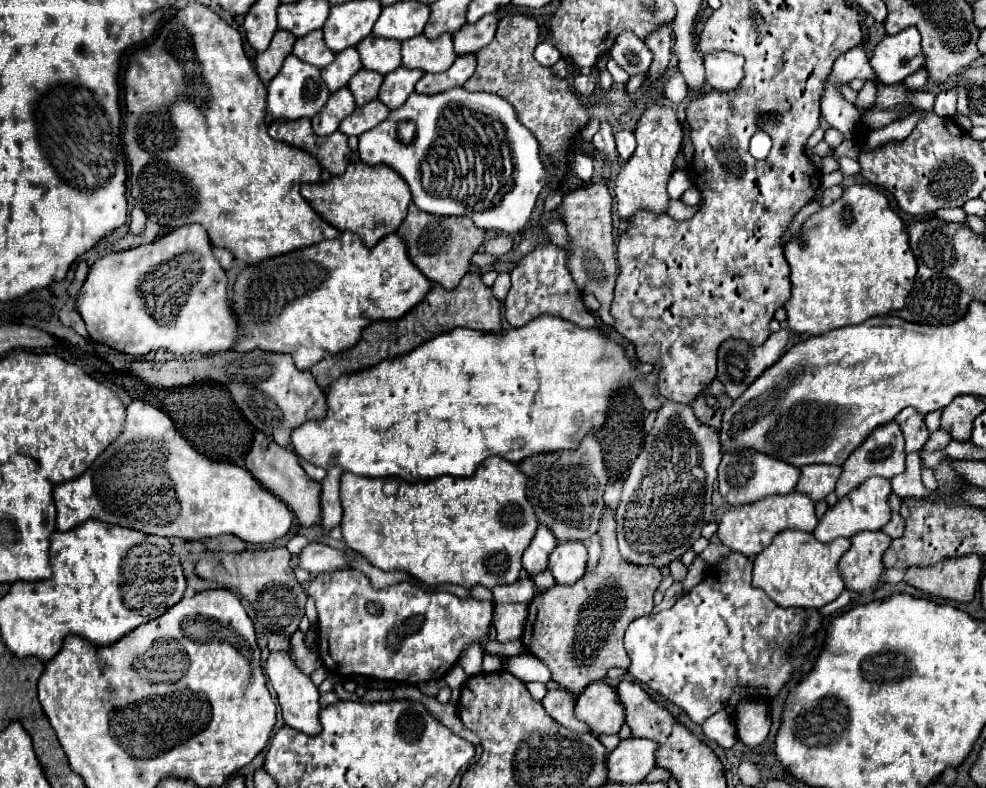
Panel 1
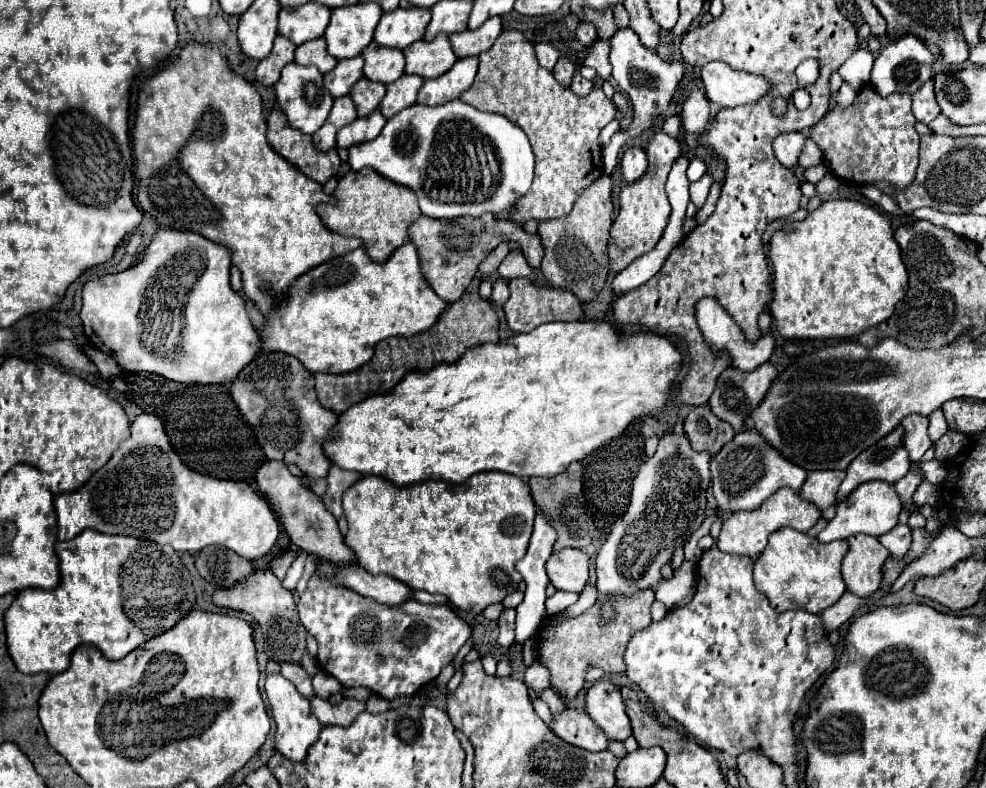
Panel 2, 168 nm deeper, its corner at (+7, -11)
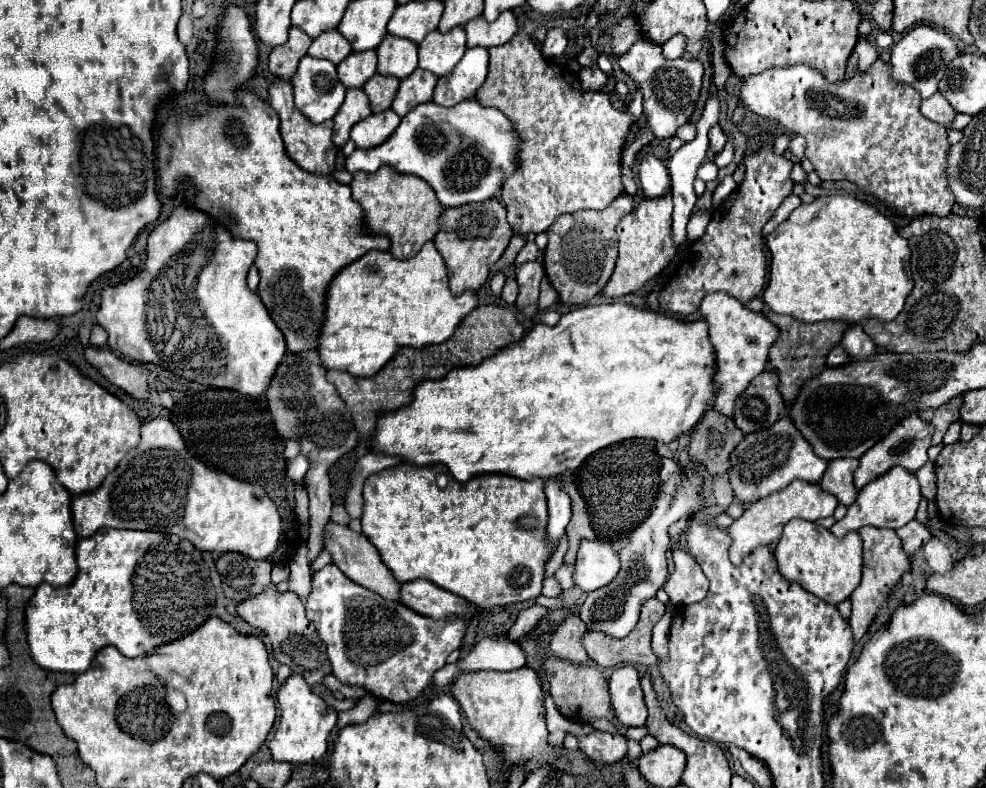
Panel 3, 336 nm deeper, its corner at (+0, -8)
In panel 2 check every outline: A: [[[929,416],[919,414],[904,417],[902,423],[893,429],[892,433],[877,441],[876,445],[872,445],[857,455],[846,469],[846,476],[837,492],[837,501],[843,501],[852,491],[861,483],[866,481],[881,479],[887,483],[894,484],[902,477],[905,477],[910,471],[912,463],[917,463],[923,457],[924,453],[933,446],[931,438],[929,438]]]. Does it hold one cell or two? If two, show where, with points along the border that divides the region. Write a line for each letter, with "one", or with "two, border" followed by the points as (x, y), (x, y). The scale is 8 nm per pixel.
A: two, border (900, 424), (904, 429), (902, 444), (912, 462)

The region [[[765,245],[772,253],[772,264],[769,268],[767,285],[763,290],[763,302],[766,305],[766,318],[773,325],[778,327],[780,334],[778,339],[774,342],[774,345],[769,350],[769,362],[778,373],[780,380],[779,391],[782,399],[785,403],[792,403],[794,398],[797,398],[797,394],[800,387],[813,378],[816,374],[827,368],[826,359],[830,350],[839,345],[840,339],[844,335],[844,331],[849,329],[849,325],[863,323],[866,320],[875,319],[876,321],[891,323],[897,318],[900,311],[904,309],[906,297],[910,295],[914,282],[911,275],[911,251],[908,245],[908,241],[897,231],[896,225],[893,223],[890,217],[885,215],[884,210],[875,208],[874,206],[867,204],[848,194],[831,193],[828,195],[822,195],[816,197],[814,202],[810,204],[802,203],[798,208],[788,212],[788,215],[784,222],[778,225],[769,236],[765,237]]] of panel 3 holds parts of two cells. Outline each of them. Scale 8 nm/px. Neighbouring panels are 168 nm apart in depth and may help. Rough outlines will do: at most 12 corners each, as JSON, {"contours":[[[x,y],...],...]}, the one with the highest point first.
{"contours":[[[831,193],[788,212],[766,310],[891,323],[914,282],[884,210]],[[766,310],[780,334],[769,350],[792,403],[827,368],[849,325],[804,323]]]}

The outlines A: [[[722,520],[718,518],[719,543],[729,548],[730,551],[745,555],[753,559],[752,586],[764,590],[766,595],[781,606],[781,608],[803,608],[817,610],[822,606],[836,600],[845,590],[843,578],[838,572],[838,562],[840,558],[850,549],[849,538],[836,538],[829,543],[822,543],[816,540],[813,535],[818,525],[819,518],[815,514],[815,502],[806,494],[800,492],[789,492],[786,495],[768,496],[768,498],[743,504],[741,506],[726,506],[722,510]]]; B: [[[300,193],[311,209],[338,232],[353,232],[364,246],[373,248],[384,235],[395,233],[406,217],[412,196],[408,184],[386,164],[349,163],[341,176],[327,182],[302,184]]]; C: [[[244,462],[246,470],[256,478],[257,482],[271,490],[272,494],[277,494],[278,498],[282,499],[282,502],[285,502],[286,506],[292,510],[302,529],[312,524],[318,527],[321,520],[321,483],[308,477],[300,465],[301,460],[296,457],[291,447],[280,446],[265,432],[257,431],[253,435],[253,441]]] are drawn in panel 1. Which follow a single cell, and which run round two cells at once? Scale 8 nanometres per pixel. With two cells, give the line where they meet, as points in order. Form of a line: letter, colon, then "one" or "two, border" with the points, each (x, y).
A: two, border (812, 533), (786, 528), (780, 531), (760, 553), (752, 558)
B: one
C: one

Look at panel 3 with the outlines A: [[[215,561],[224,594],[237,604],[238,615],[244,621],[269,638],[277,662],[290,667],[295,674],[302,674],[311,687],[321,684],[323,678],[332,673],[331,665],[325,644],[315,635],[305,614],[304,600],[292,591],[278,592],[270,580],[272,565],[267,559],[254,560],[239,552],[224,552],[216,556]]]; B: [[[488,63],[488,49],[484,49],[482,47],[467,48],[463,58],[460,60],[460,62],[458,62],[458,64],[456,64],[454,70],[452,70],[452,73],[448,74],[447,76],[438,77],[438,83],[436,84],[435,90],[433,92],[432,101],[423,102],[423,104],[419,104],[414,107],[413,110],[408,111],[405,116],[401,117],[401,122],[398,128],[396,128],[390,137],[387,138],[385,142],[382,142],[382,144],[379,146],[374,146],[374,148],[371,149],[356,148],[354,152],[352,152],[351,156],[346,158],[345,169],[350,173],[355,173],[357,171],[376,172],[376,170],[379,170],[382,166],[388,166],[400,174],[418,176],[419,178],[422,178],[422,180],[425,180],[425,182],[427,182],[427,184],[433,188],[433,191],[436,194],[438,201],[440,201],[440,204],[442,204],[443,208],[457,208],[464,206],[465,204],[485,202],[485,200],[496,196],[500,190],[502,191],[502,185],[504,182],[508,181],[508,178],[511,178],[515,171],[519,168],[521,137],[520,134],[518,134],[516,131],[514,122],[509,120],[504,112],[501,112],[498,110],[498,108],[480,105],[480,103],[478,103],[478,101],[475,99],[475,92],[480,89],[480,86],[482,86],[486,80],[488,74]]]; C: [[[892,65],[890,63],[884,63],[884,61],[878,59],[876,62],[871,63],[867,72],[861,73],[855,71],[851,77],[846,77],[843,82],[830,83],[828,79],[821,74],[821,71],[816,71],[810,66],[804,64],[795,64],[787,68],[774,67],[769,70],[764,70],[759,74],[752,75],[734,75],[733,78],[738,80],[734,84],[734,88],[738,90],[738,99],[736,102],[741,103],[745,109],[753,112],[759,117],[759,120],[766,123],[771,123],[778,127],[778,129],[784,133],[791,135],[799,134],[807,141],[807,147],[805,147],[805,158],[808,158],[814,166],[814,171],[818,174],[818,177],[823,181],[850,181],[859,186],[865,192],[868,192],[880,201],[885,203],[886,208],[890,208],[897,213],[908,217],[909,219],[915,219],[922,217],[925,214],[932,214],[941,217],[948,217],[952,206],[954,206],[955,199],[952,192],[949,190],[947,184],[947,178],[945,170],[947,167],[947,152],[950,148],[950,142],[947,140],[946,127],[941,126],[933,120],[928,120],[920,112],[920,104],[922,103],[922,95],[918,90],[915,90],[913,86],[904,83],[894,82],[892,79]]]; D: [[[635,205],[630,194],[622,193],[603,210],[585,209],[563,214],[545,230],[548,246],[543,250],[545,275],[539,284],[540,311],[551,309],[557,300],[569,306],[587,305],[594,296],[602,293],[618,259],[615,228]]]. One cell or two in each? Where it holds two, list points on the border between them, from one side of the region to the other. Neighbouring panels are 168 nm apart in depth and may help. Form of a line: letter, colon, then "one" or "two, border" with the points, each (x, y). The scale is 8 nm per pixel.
A: two, border (271, 585), (253, 595), (236, 603)
B: two, border (474, 97), (469, 97), (451, 106), (443, 106), (432, 101)
C: one
D: two, border (546, 275), (555, 289), (558, 299)

